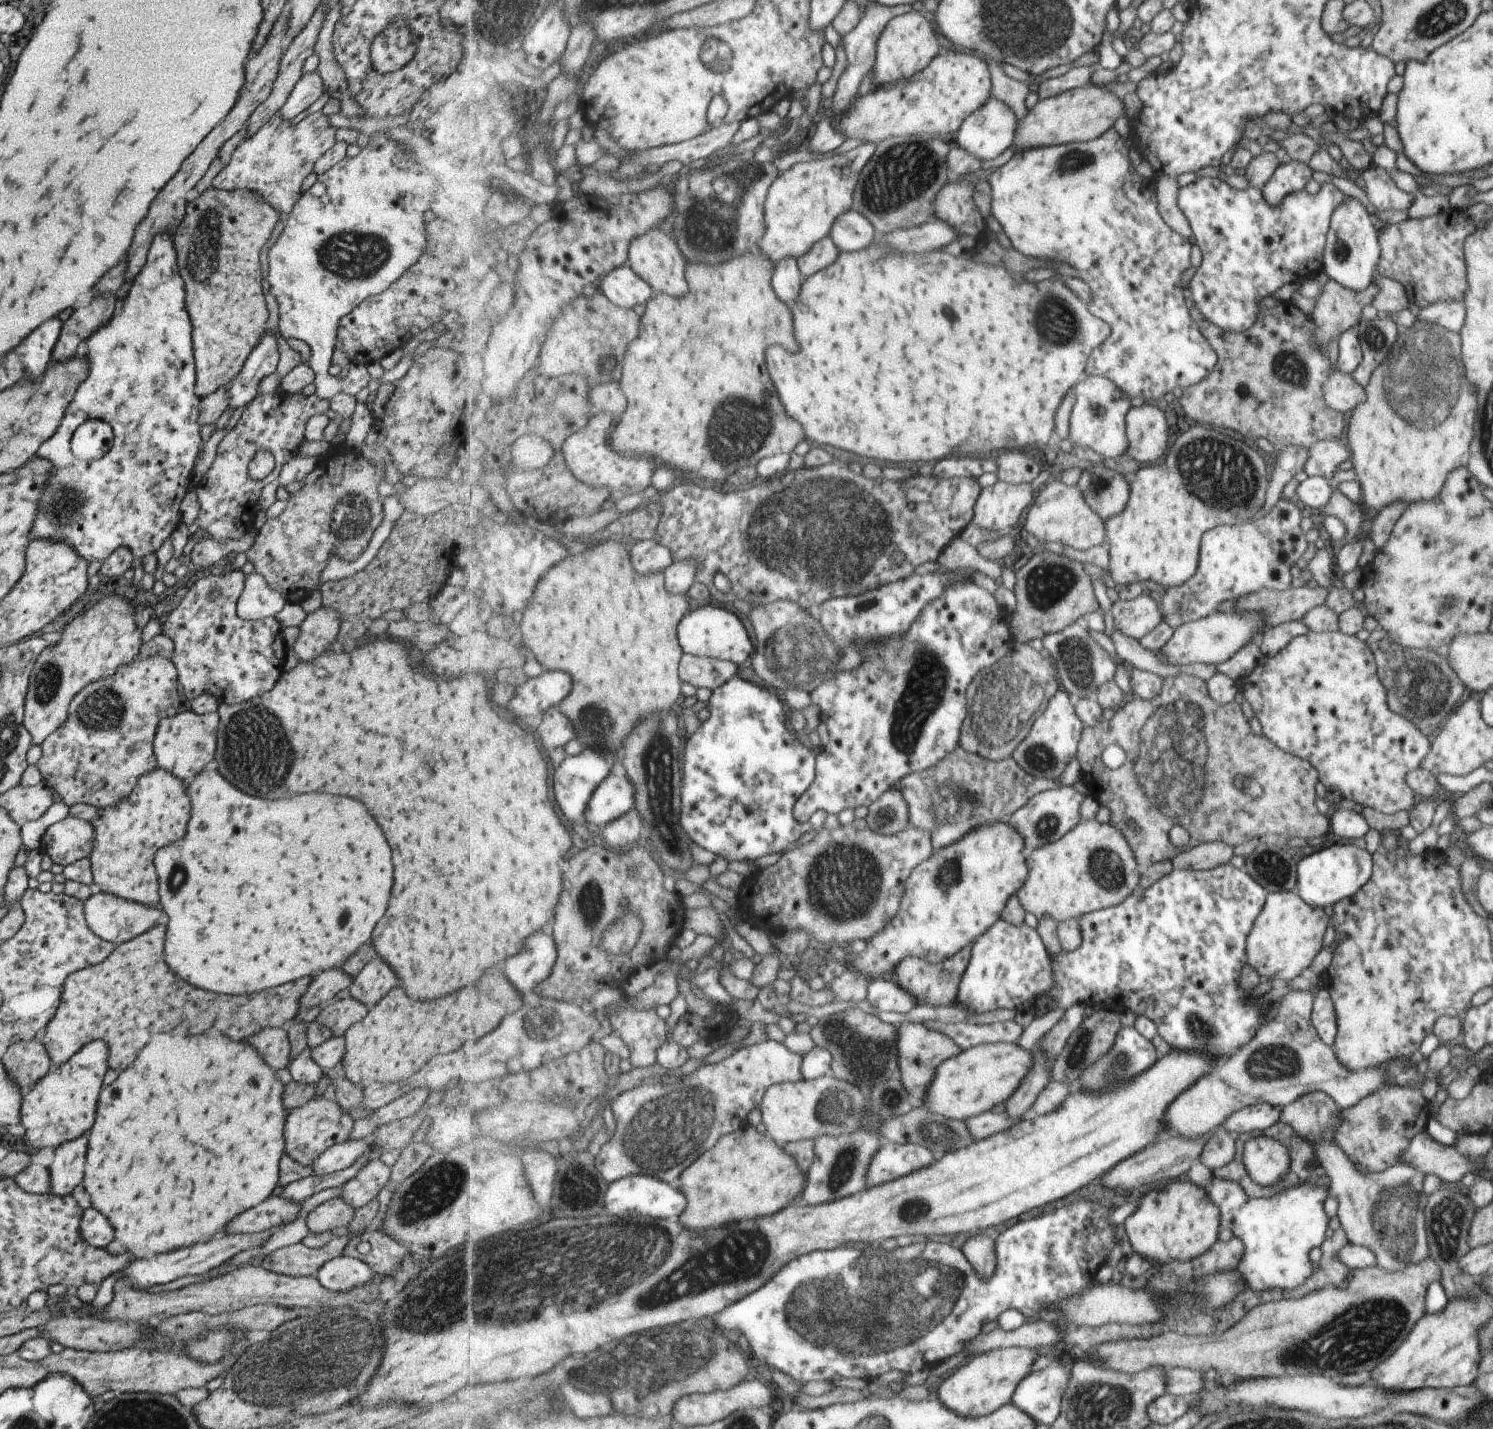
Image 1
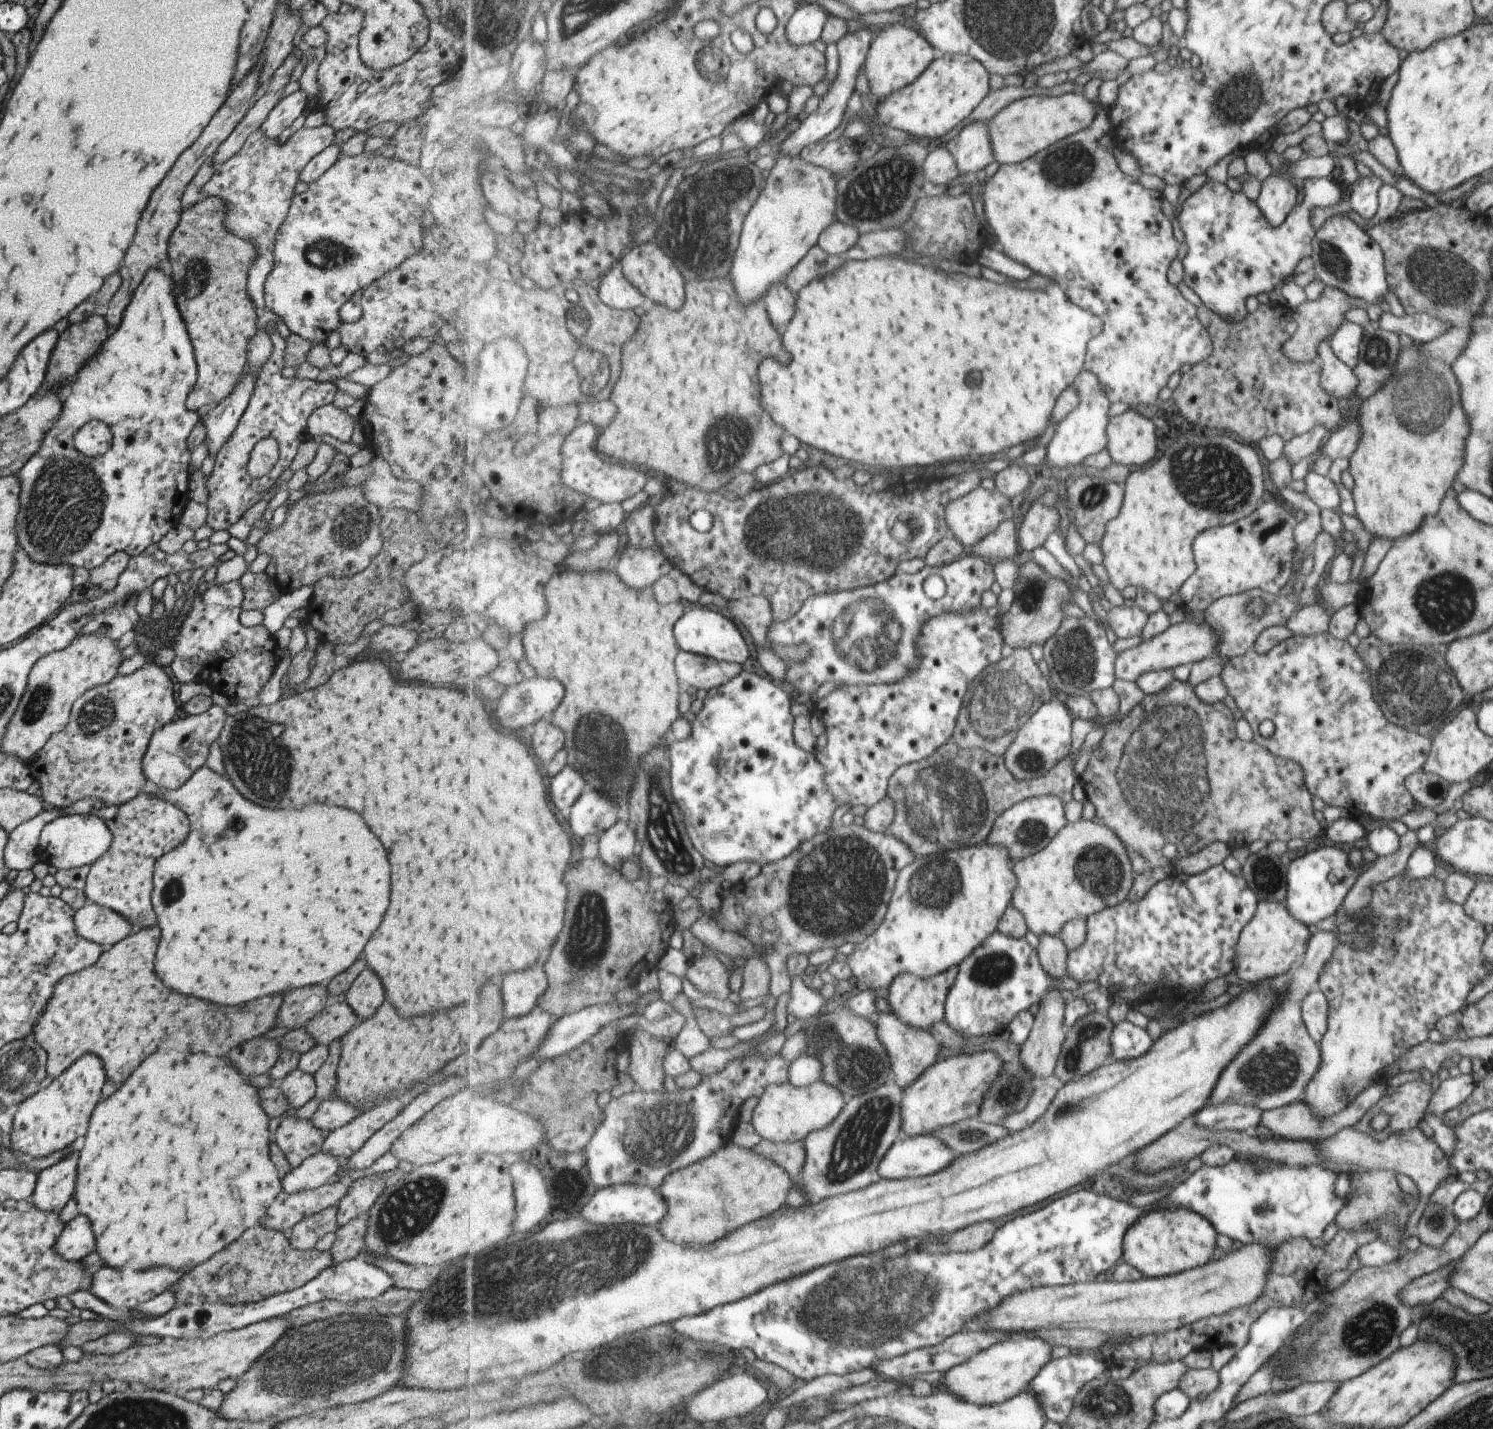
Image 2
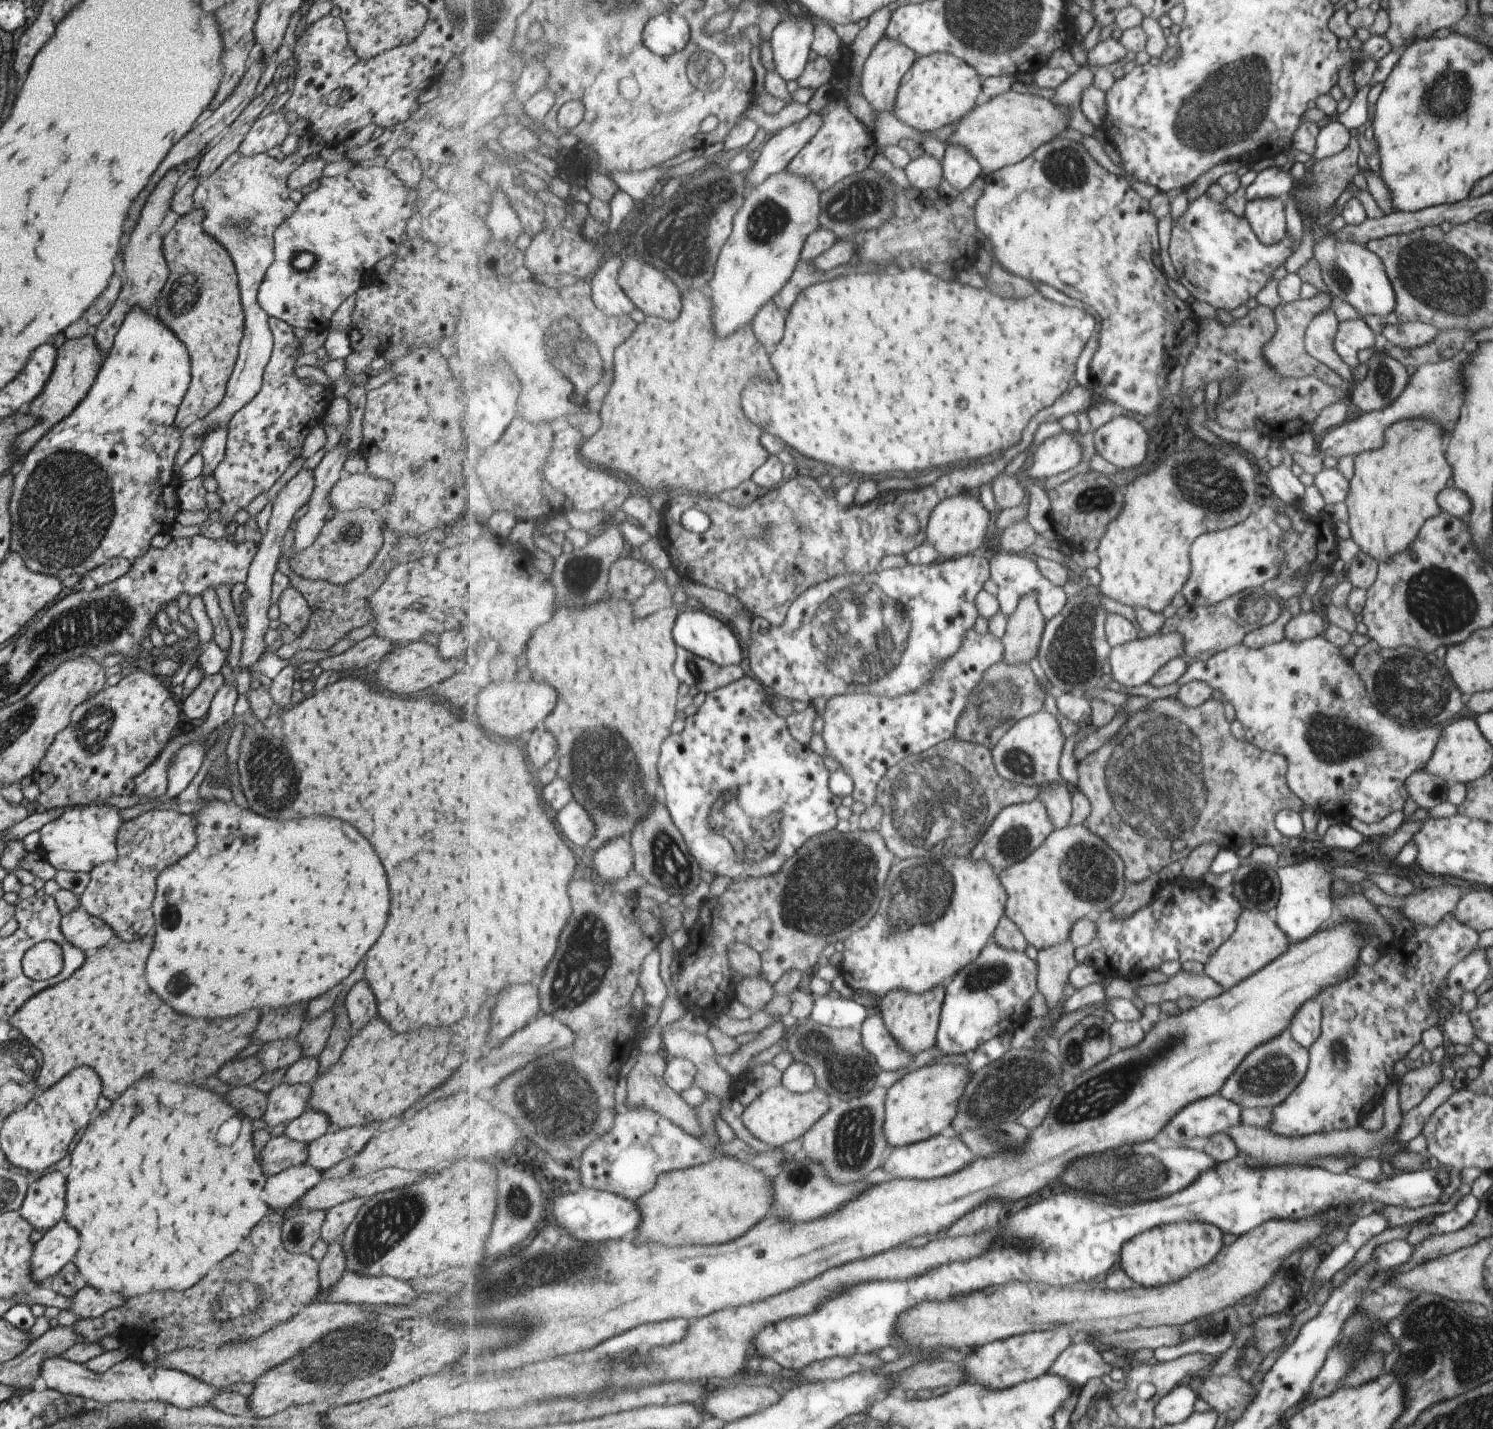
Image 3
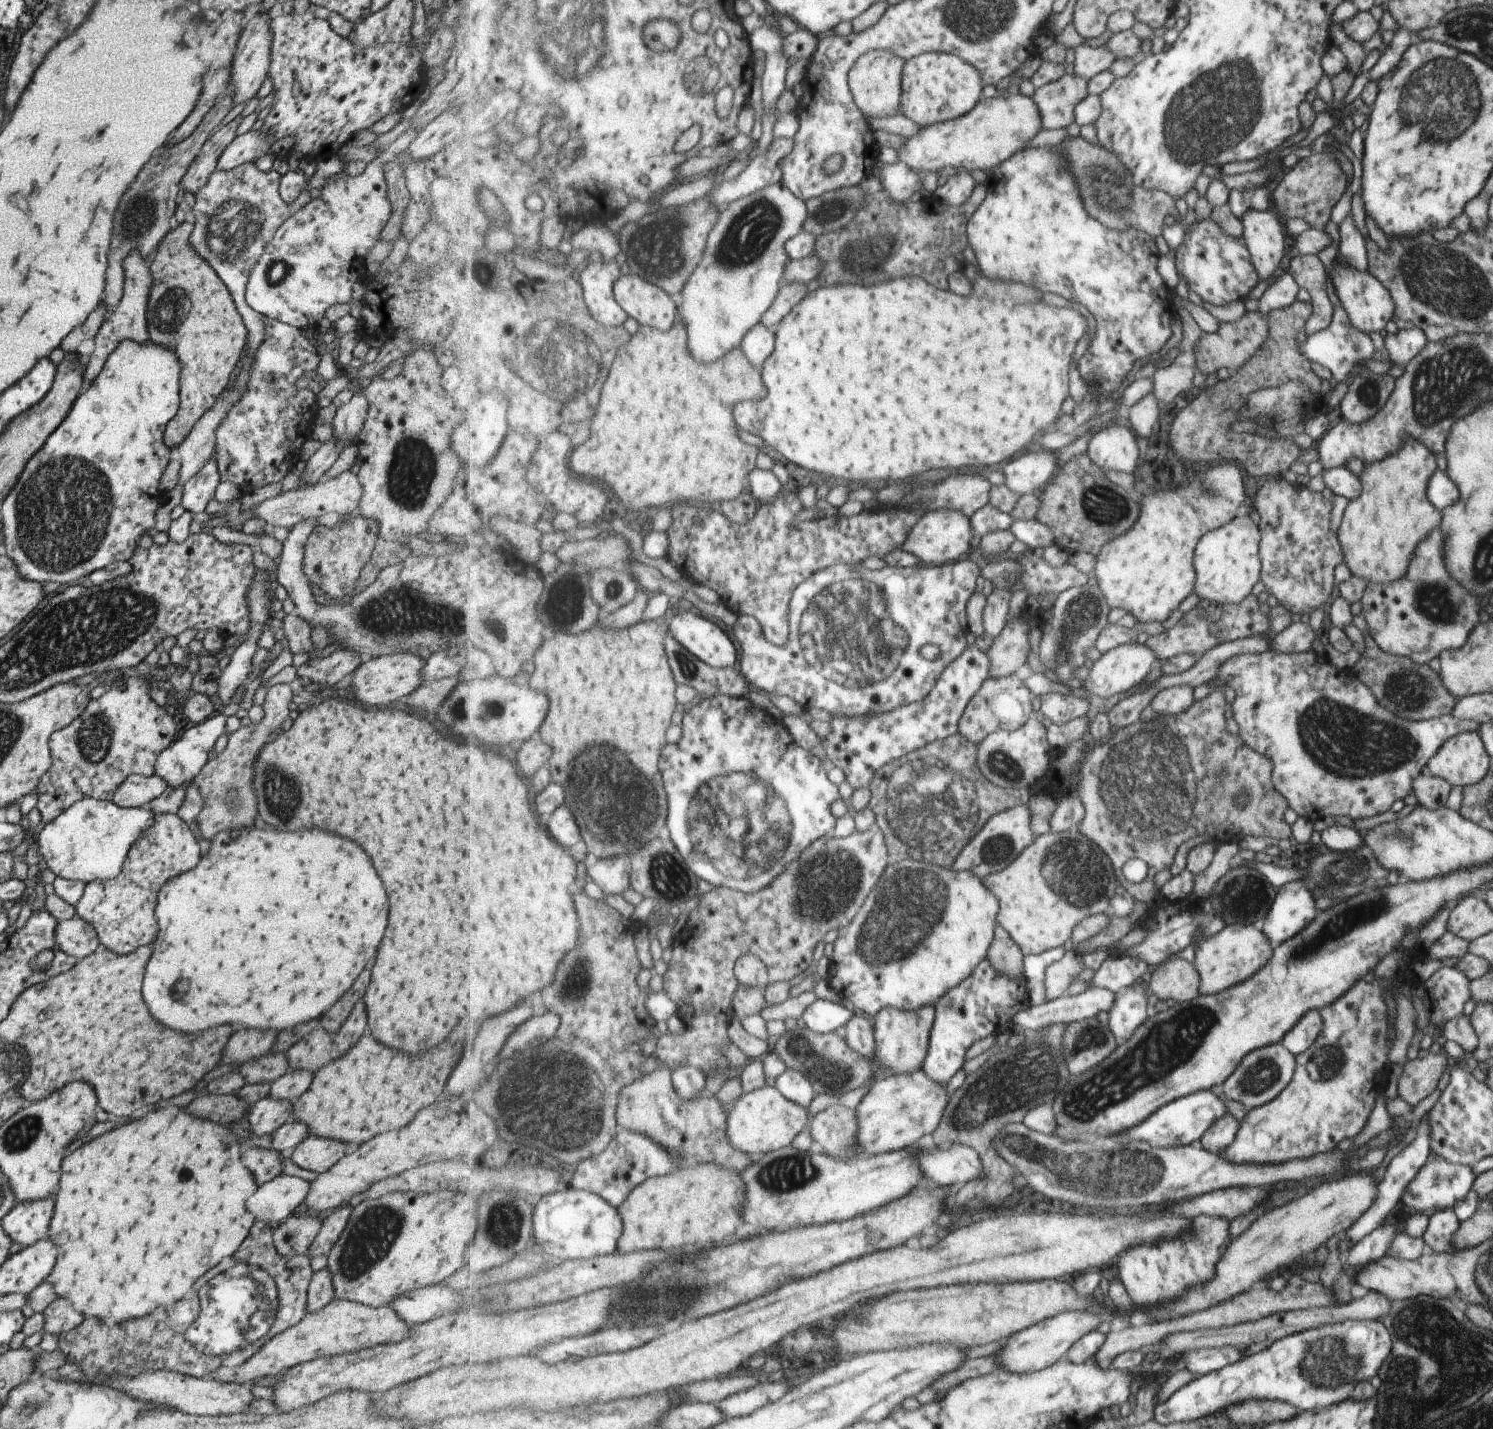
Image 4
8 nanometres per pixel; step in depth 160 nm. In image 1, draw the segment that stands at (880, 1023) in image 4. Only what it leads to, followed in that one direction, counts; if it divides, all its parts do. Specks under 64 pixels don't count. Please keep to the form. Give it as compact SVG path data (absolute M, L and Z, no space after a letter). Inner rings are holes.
M972 946L961 950L955 957L948 961L933 964L923 958L905 958L896 968L897 984L901 990L907 990L917 1000L917 1006L928 1005L935 1007L950 1007L957 1002L957 994L960 990L961 980L965 970L968 970L972 958Z

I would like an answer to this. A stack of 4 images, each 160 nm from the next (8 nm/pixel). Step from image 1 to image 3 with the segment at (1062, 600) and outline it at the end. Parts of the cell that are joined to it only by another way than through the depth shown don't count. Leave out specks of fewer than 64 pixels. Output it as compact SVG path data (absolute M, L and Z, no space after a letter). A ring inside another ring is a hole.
M1039 591L1024 594L1015 612L1008 617L1002 636L1005 664L1028 663L1040 653L1042 636L1049 621L1041 610L1039 599Z

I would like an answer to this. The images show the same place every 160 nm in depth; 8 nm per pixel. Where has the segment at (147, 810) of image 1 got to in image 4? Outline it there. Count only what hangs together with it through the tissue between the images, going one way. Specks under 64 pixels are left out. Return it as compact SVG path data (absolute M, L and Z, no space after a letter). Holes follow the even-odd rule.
M156 814L149 828L141 832L129 847L120 873L104 881L90 880L85 885L74 912L94 928L98 942L107 950L124 955L155 938L157 924L153 908L158 890L165 881L197 864L200 856L195 839L188 825L176 814Z

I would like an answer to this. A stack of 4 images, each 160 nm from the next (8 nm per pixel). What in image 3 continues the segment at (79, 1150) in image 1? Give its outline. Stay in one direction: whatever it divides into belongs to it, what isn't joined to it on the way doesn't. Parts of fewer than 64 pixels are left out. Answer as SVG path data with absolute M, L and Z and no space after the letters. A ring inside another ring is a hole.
M53 1171L37 1179L31 1180L24 1199L18 1208L18 1213L24 1221L27 1221L34 1230L50 1229L62 1218L63 1209L66 1205L66 1180L60 1171Z

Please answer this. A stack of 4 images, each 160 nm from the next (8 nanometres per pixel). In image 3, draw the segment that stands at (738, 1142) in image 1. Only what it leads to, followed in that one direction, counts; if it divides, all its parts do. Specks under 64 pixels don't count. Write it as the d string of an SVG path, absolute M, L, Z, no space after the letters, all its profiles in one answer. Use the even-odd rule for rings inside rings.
M719 1154L711 1162L661 1176L655 1188L637 1201L642 1223L634 1236L641 1242L661 1242L671 1247L728 1243L769 1216L774 1198L772 1178L763 1169Z

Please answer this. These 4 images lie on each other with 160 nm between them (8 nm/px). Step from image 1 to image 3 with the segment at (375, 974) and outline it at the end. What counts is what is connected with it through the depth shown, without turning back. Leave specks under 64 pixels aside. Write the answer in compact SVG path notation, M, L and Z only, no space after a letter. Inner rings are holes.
M359 980L355 982L344 999L344 1009L350 1022L351 1030L355 1033L363 1028L375 1014L375 998L369 990L369 986Z

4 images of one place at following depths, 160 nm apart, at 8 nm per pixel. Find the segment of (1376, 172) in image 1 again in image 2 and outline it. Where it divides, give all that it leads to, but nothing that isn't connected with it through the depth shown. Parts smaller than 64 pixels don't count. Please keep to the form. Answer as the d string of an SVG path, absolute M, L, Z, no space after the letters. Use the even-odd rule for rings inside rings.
M1371 173L1367 176L1359 177L1351 185L1351 194L1347 202L1361 218L1371 219L1375 214L1375 210L1377 210L1377 190L1381 188L1382 184L1379 177Z

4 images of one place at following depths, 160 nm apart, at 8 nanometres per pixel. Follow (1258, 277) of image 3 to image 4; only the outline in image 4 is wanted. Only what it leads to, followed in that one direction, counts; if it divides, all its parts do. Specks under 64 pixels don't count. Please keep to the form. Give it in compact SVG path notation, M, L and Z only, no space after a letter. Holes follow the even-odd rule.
M1211 218L1194 221L1187 226L1182 242L1176 248L1174 257L1176 271L1185 280L1188 290L1202 301L1215 306L1225 306L1235 300L1243 300L1257 284L1257 272L1252 266L1251 255L1241 237L1229 236Z

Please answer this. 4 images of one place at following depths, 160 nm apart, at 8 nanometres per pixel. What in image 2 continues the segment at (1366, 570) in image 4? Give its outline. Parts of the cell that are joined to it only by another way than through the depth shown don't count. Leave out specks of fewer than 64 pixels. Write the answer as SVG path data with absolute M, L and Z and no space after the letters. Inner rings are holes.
M1400 347L1394 373L1372 395L1360 401L1355 418L1360 438L1355 452L1348 458L1348 470L1355 483L1350 490L1354 516L1371 536L1391 539L1392 542L1413 533L1425 517L1437 512L1463 464L1464 440L1469 434L1467 415L1459 403L1459 393L1444 393L1447 384L1436 364L1422 365L1412 347Z

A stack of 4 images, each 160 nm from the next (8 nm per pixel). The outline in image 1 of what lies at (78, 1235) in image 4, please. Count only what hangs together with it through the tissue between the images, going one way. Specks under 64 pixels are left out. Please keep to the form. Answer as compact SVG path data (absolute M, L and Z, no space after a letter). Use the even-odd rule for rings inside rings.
M153 1034L151 1040L139 1050L135 1062L119 1072L117 1080L99 1092L95 1122L87 1138L87 1156L84 1159L83 1179L80 1183L91 1198L91 1208L97 1208L105 1218L109 1218L113 1228L113 1240L125 1247L134 1259L148 1259L159 1252L169 1252L181 1246L189 1246L205 1236L213 1236L223 1230L223 1226L235 1216L264 1202L278 1191L278 1162L284 1154L283 1124L287 1111L281 1104L283 1084L275 1078L274 1071L261 1060L259 1054L247 1042L233 1042L221 1034Z

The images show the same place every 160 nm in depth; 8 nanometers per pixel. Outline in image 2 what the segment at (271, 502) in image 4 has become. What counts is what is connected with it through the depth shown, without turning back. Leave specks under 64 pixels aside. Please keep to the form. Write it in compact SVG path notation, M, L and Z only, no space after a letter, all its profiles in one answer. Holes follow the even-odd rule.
M372 452L370 465L373 471L370 477L361 484L363 497L379 511L384 512L390 507L401 507L408 511L420 510L422 488L413 481L403 481L391 475L389 466L377 452Z

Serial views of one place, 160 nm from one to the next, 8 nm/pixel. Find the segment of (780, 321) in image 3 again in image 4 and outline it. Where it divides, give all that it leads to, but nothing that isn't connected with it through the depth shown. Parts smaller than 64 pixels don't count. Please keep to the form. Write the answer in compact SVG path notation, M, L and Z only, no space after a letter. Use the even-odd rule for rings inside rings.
M759 321L745 336L741 344L749 360L758 368L773 354L776 331Z

